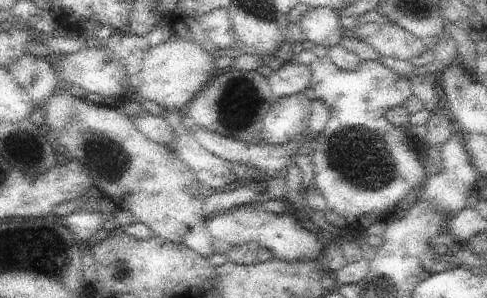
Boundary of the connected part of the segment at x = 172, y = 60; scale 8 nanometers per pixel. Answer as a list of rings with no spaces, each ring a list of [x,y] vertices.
[[[172,35],[166,42],[153,46],[144,57],[141,69],[138,74],[131,79],[131,98],[139,101],[154,101],[161,107],[176,107],[186,110],[191,102],[202,92],[202,89],[210,83],[210,78],[216,70],[216,57],[211,57],[208,51],[196,41],[180,38]]]

